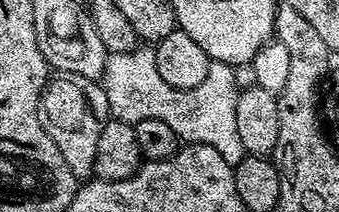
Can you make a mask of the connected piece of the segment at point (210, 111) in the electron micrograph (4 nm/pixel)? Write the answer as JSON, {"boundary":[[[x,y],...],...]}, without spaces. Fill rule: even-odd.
{"boundary":[[[136,46],[131,52],[108,55],[107,68],[103,71],[101,83],[107,92],[109,110],[114,119],[133,125],[142,119],[157,119],[165,122],[180,141],[213,146],[213,150],[217,150],[217,154],[221,154],[221,158],[225,158],[225,162],[229,162],[232,166],[240,164],[243,160],[245,153],[240,135],[237,134],[237,100],[241,90],[235,81],[235,69],[232,65],[212,60],[209,74],[205,74],[205,78],[198,86],[193,86],[193,90],[177,90],[169,86],[169,82],[165,82],[161,74],[157,74],[154,51],[147,46]]]}

